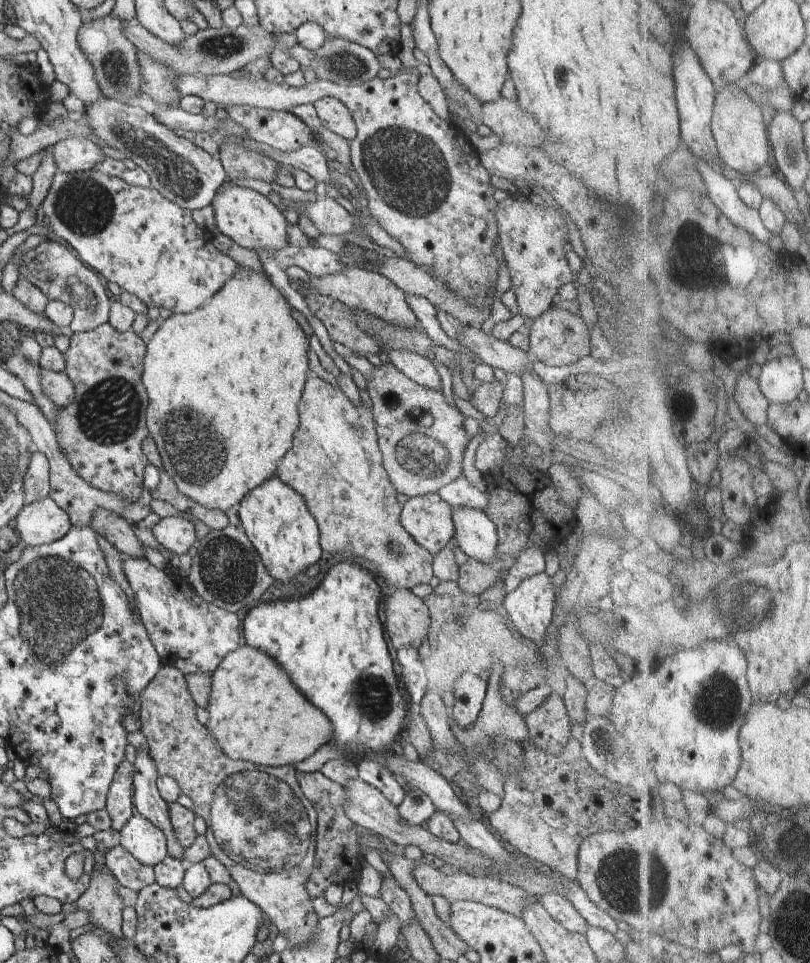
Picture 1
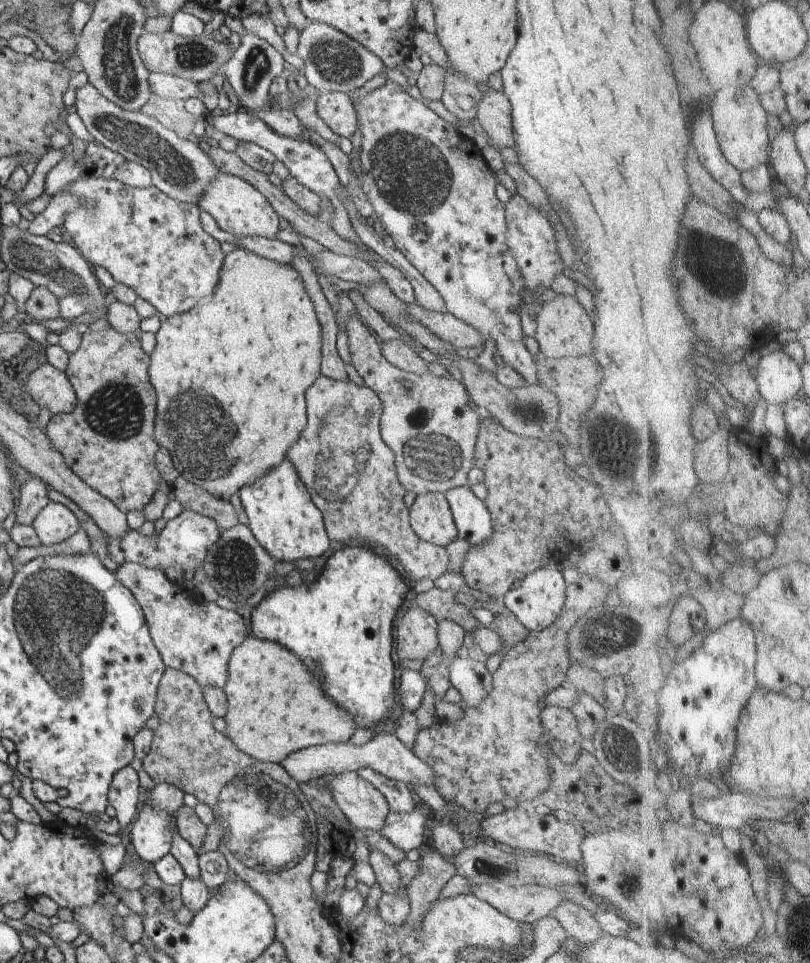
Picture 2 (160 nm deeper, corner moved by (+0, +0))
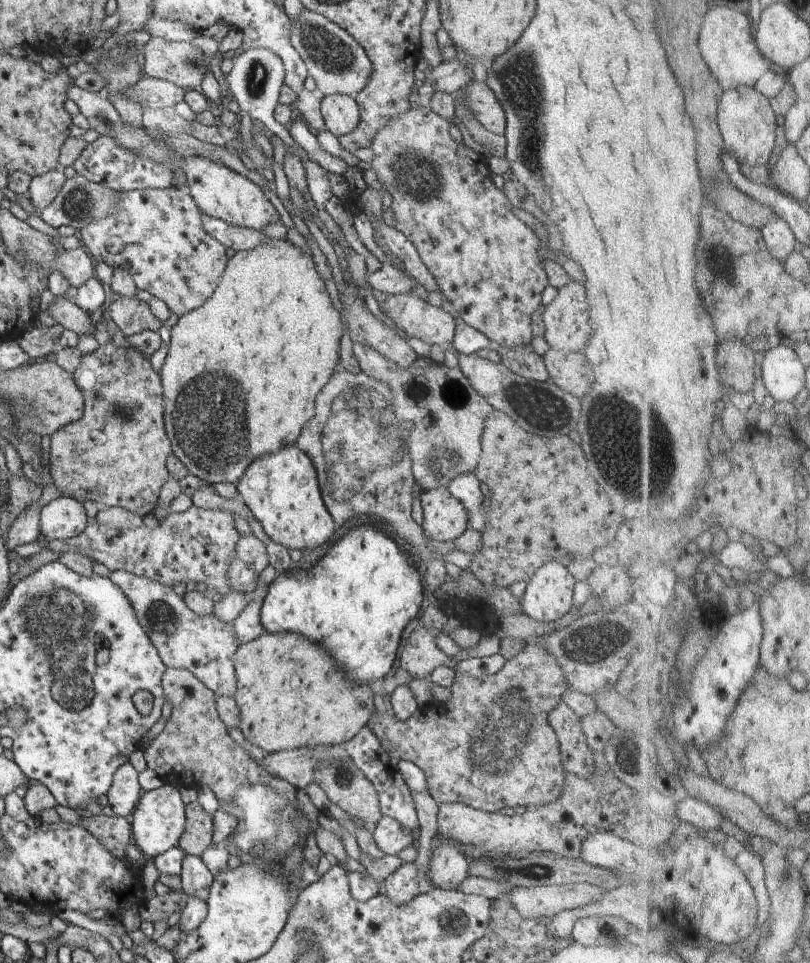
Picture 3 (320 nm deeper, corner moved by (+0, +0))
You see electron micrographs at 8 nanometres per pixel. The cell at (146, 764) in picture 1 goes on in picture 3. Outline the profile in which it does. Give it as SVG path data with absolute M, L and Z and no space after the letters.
M186 853L181 865L183 892L188 896L198 896L207 901L213 876L200 857Z

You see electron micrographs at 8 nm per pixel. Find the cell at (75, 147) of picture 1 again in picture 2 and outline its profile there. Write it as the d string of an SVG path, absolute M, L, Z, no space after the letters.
M71 146L65 148L64 151L64 158L59 162L59 164L55 164L49 170L47 177L45 178L45 187L43 192L51 197L60 193L64 186L76 181L80 177L79 174L82 171L80 161L83 157L77 162L74 162L74 154Z

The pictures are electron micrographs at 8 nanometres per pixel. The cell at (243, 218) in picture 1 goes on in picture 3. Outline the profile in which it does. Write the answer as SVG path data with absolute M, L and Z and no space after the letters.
M203 156L187 158L186 161L189 161L187 167L184 167L188 175L186 189L206 215L218 218L226 224L251 230L253 233L261 232L280 218L261 188L248 178Z

